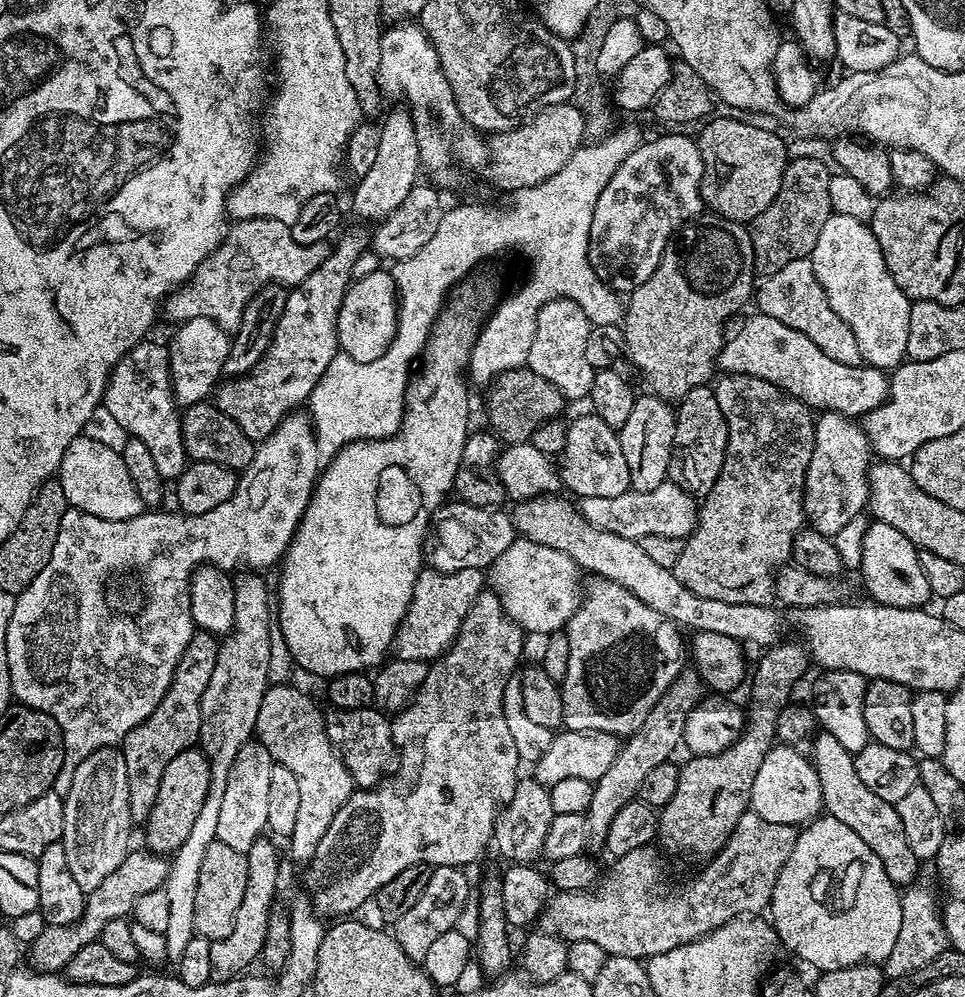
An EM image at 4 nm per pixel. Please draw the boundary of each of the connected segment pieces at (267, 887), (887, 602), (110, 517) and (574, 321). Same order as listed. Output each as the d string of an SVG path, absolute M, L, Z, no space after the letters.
M268 838L256 840L246 854L246 894L242 894L238 914L234 914L234 930L230 930L226 938L212 941L210 946L213 981L235 980L245 975L255 960L257 963L261 959L260 951L266 942L266 922L270 920L273 904L277 903L276 887L280 884L280 856L271 842Z
M872 520L866 530L866 536L862 538L862 562L858 575L864 579L864 588L872 595L869 597L882 606L924 608L927 600L933 599L930 582L926 582L926 574L922 574L922 566L918 562L918 550L910 542L910 538L906 538L906 534L894 530L894 526L886 526L886 522L881 520Z
M83 434L66 448L56 479L62 486L69 507L80 512L106 518L107 521L124 521L146 510L119 452Z
M575 298L551 300L542 306L542 310L538 310L526 367L534 370L534 374L542 374L546 382L554 382L565 401L583 401L594 382L597 369L592 368L586 359L586 338L590 338L592 325Z

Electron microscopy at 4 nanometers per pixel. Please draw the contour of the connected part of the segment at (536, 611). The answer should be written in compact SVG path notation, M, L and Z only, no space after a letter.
M517 538L498 554L498 558L491 564L486 572L486 580L491 591L495 592L509 618L524 629L525 633L535 634L539 628L547 632L561 631L567 625L569 618L576 613L582 599L582 580L580 584L581 569L562 550L554 550L550 546L542 546L533 540Z

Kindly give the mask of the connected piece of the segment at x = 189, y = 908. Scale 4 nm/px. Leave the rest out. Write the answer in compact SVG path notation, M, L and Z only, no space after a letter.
M244 574L241 580L235 581L234 590L234 622L232 631L219 641L216 650L216 665L214 674L210 674L210 682L206 682L206 694L202 694L202 730L198 747L204 753L205 758L210 762L210 788L206 790L206 798L202 801L202 807L198 818L194 822L194 827L190 829L190 835L178 850L171 853L168 865L168 877L164 883L164 893L170 914L168 916L166 930L163 932L166 938L166 954L168 960L175 962L180 959L182 950L186 950L186 945L190 943L190 938L196 935L194 926L194 894L198 890L198 873L202 871L202 858L206 855L206 850L210 847L210 842L217 840L218 817L222 806L222 794L226 790L226 778L230 776L230 766L242 750L242 746L253 739L258 722L258 710L262 706L264 692L270 686L268 679L268 666L270 664L270 634L274 630L274 616L268 613L268 596L270 600L270 584L263 580L260 574Z

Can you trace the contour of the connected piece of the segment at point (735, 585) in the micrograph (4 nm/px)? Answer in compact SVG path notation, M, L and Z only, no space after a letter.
M733 372L719 378L714 391L722 418L726 418L726 458L714 486L699 505L695 529L684 540L682 554L678 554L678 562L674 562L671 570L686 590L702 598L714 598L714 602L768 604L774 596L778 566L791 561L795 535L806 524L804 479L814 450L814 412L798 398L762 378Z

